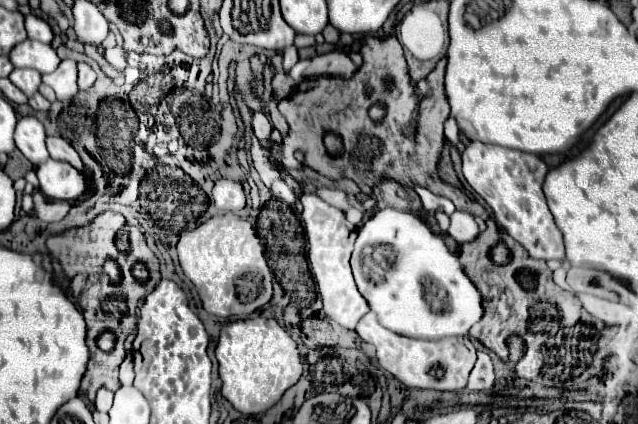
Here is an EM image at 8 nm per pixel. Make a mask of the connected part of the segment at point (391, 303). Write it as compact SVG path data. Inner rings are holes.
M395 208L379 210L371 220L363 224L363 228L365 230L359 232L355 242L351 268L359 292L365 296L379 322L385 328L409 338L437 340L445 336L467 336L469 328L483 316L481 294L475 284L465 276L457 256L449 252L445 242L437 234L433 234L419 216ZM397 228L407 228L407 252L423 250L419 252L419 258L423 256L423 262L419 260L419 266L415 266L415 270L411 272L399 272L395 268L383 270L375 266L375 262L371 262L371 256L365 256L367 248L377 246L385 240L389 244L405 246L405 238L399 238L399 234L393 232Z

